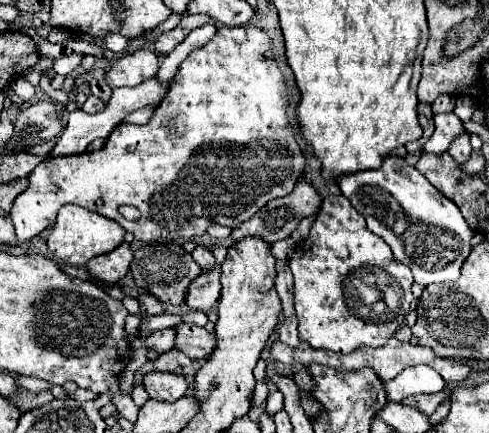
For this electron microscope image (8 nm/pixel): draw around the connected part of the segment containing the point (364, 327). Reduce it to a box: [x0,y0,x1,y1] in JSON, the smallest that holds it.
[289,195,413,353]

